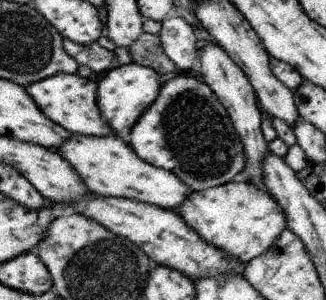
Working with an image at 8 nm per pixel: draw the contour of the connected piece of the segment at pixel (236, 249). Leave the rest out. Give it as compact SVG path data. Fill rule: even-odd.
M241 178L200 192L192 191L191 196L186 196L184 204L180 204L176 213L202 240L206 240L208 244L212 244L218 250L224 250L230 258L236 258L242 264L248 264L257 256L268 252L282 232L288 229L286 216L284 216L282 208L276 204L272 194L264 192L256 184Z

